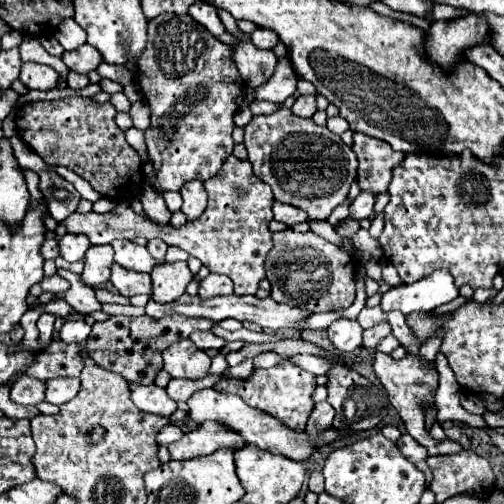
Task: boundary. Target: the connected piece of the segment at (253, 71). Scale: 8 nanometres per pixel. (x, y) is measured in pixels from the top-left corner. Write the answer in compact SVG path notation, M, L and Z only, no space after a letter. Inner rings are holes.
M240 38L240 44L234 46L234 62L248 86L260 86L274 74L278 58L272 50L260 50L250 40Z

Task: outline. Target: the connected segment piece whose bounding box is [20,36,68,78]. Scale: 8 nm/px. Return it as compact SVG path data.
M24 36L22 44L20 44L20 56L24 62L40 62L40 64L46 64L46 66L52 66L54 70L58 70L60 78L66 78L68 76L68 68L66 64L62 62L62 58L56 58L56 56L50 56L42 44L32 38L32 36Z

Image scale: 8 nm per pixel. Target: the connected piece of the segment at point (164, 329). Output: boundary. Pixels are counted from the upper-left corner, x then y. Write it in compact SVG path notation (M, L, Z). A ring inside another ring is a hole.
M110 316L104 322L96 322L92 326L92 332L86 340L86 354L104 370L112 370L130 384L152 384L156 374L162 370L162 350L168 348L174 342L180 342L188 338L194 330L210 330L212 322L206 318L186 318L186 316L164 316L160 320L150 316L138 316L138 318L126 318L126 316Z

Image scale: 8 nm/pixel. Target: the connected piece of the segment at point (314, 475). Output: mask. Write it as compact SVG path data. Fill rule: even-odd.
M320 470L310 472L310 478L308 478L308 488L310 488L312 492L316 492L316 494L324 492L324 476L322 476L322 472L320 472Z

